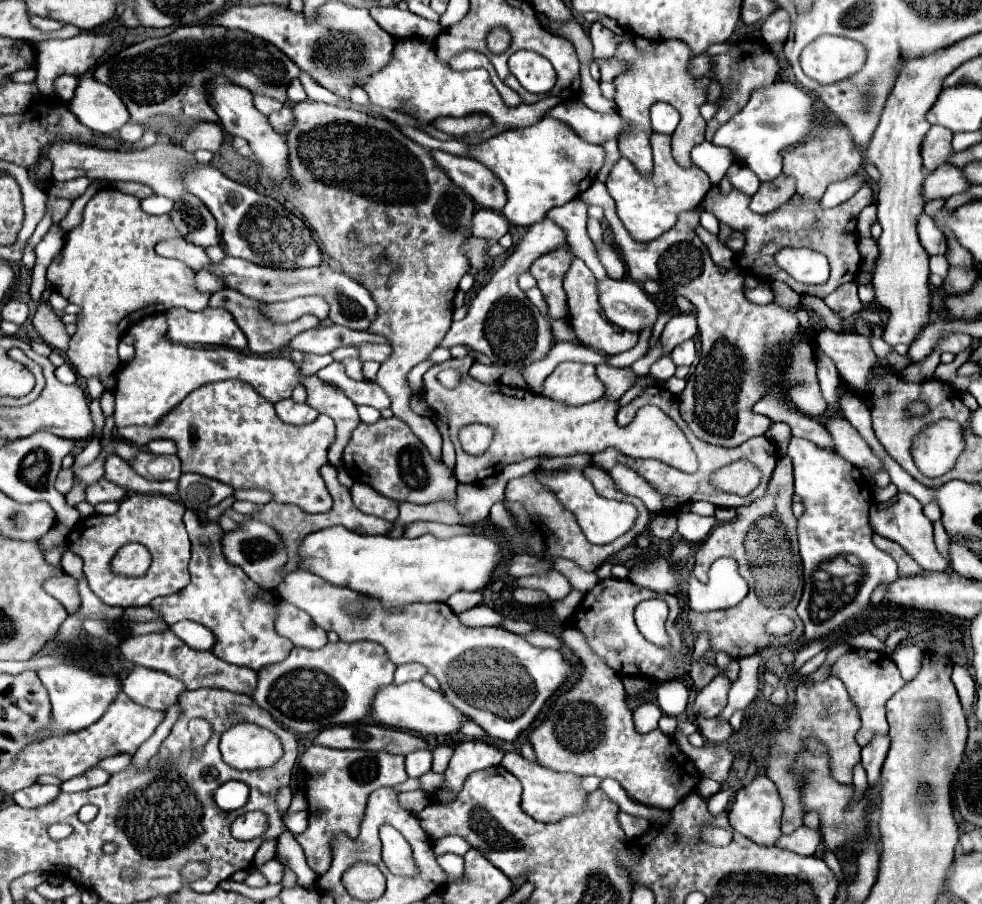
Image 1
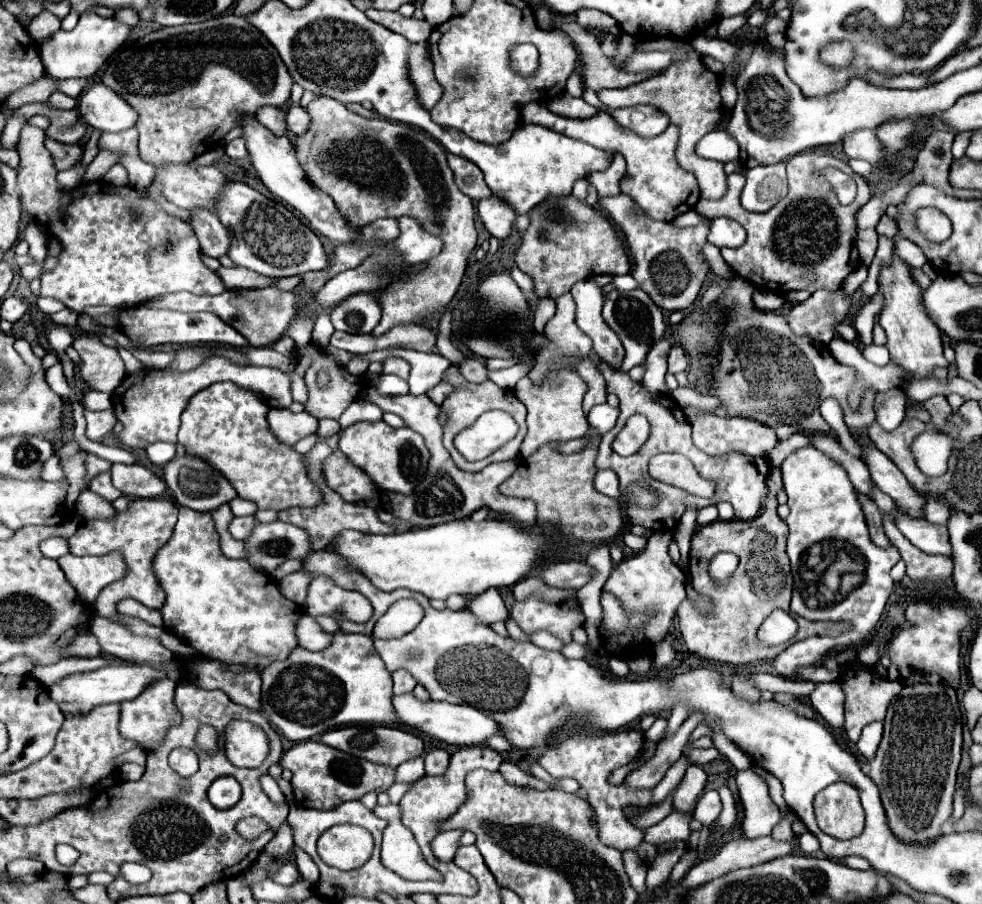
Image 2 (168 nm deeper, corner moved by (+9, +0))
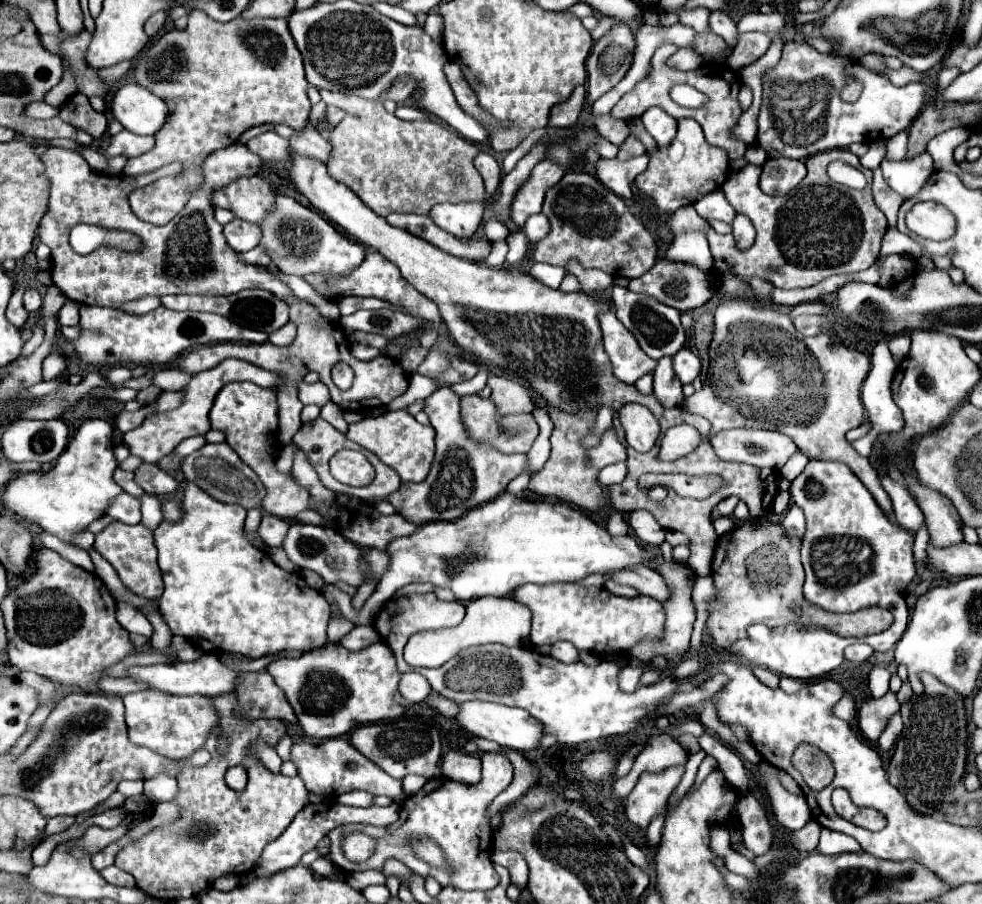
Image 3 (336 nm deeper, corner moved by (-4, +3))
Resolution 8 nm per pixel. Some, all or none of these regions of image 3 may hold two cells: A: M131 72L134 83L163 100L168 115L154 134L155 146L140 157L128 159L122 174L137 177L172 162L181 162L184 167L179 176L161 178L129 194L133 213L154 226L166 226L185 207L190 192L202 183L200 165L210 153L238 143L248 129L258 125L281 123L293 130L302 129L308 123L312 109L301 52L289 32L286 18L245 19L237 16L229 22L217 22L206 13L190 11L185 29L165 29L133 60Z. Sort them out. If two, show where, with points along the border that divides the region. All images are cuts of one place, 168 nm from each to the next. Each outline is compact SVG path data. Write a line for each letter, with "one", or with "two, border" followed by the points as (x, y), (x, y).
A: one

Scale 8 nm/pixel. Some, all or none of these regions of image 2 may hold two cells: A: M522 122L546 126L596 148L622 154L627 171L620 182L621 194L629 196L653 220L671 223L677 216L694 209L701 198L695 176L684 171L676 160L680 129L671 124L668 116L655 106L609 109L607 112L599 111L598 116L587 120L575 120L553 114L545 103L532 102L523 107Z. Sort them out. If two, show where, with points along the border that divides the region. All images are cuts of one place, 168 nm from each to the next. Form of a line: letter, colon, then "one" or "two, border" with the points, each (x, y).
A: two, border (607, 111), (617, 123), (644, 137), (653, 137), (661, 133), (670, 123)

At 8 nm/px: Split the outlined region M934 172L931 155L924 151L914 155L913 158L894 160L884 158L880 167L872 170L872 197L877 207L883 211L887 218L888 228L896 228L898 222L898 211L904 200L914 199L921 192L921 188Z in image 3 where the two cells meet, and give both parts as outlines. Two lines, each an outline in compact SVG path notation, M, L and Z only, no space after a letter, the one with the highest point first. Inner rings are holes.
M927 151L899 161L884 158L880 168L887 185L902 200L914 199L934 172L932 158Z
M881 168L872 170L872 197L877 207L883 211L887 218L888 228L896 228L898 222L898 211L904 202L897 192L887 185L887 181L883 178Z

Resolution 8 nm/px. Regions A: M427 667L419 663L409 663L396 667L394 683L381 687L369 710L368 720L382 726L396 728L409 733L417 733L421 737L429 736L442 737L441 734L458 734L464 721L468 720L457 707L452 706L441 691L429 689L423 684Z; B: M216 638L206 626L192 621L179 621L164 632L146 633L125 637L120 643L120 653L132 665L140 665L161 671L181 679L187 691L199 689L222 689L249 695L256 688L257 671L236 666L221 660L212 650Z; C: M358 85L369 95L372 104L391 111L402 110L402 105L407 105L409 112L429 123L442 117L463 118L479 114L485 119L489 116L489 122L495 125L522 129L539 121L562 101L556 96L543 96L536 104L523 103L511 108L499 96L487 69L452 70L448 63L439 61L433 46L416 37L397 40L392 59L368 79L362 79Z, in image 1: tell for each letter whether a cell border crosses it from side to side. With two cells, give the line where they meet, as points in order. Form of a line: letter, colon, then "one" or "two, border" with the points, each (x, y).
A: two, border (421, 681), (410, 680), (394, 683)
B: two, border (169, 629), (193, 649), (211, 651)
C: one

